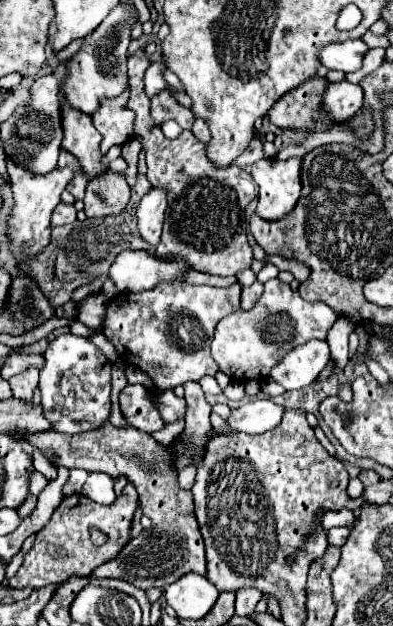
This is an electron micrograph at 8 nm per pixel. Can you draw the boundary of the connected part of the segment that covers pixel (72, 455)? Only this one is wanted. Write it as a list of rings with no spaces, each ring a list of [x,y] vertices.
[[[107,422],[99,430],[75,434],[75,438],[67,438],[67,434],[59,434],[55,430],[23,434],[23,438],[39,448],[53,466],[105,472],[111,478],[117,478],[119,474],[127,476],[139,494],[143,514],[153,522],[151,528],[143,530],[137,538],[131,538],[131,542],[127,542],[127,546],[117,554],[117,558],[113,558],[113,562],[105,562],[103,566],[95,568],[91,576],[121,578],[141,590],[163,590],[173,582],[173,578],[183,576],[183,572],[197,572],[203,576],[207,574],[203,538],[193,512],[193,494],[189,490],[175,488],[177,474],[175,470],[171,470],[171,454],[165,446],[157,444],[151,434],[141,432],[133,426],[115,428]]]

